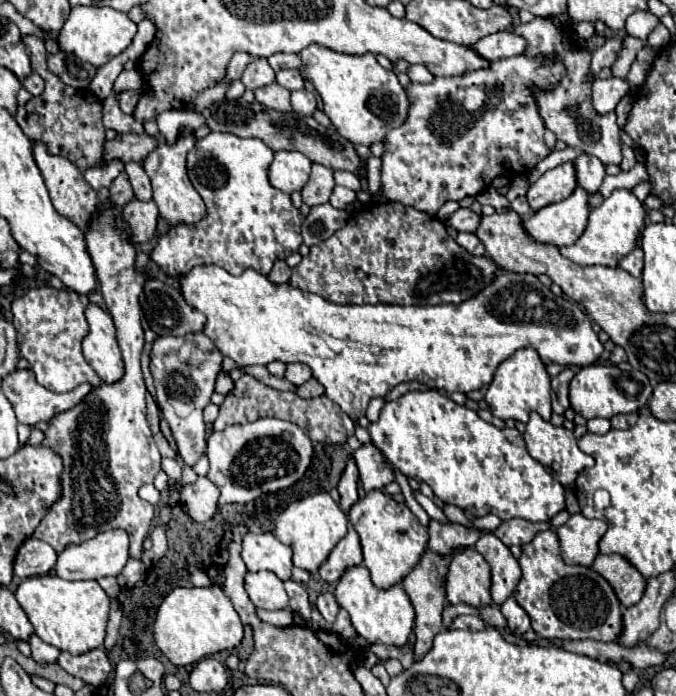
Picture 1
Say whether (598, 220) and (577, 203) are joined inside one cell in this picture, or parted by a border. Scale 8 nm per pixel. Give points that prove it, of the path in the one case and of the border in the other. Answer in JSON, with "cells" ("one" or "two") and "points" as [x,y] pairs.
{"cells":"two","points":[[559,248],[573,245],[581,237],[585,232],[585,227],[587,227],[590,211]]}

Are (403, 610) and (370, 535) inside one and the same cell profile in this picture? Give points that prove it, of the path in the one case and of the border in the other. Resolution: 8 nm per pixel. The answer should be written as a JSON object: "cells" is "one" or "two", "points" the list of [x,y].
{"cells":"two","points":[[362,564],[365,565],[367,569],[369,569],[371,579],[379,589],[388,589],[389,587],[391,587],[391,585],[401,584]]}

